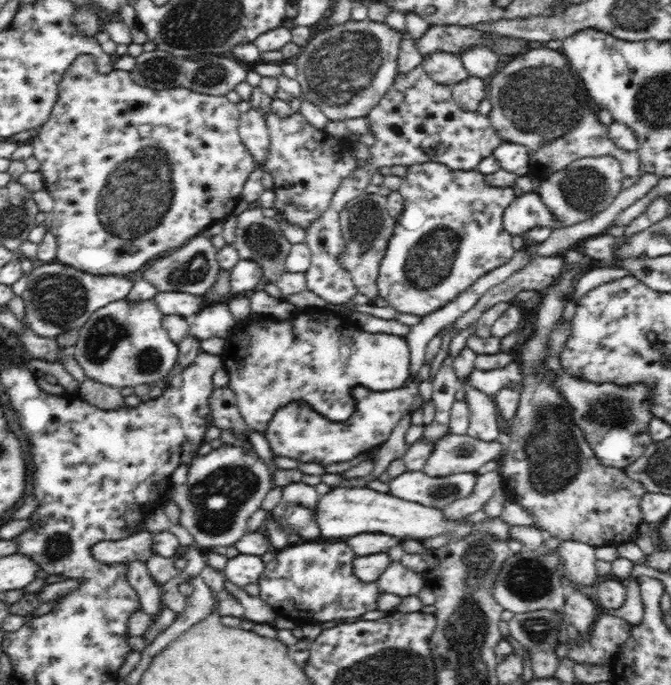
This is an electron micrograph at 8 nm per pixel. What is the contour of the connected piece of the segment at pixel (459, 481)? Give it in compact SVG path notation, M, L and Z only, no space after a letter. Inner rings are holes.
M423 470L404 472L389 482L389 495L421 506L444 509L455 500L472 494L478 474L460 472L428 476Z

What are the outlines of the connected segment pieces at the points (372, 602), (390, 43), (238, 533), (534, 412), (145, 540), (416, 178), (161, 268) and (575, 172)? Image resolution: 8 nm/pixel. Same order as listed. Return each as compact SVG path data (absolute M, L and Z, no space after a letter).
M306 542L288 546L276 551L274 559L265 564L257 580L259 597L275 608L278 616L298 624L360 618L362 614L376 610L382 589L377 581L362 581L355 574L356 558L354 547L348 542Z
M349 20L343 25L327 27L324 32L318 33L314 38L305 43L296 58L295 65L297 66L297 77L295 79L301 86L302 95L306 100L309 100L312 104L318 106L322 111L322 114L325 114L326 118L332 122L338 122L339 120L346 121L348 118L358 118L360 116L366 117L368 112L380 102L382 96L388 92L389 87L393 84L393 79L396 78L400 42L402 42L404 36L404 33L387 26L385 23L371 22L370 20Z
M224 444L206 455L192 460L188 470L188 480L183 485L172 486L169 496L180 509L179 524L194 537L193 544L202 551L216 546L234 546L244 534L248 533L248 520L253 512L261 509L262 501L272 490L271 474L266 464L261 461L254 449L246 451L242 447Z
M574 246L573 248L568 248L562 256L564 257L565 269L562 269L560 274L557 275L556 280L554 280L554 284L552 286L548 286L546 290L544 290L543 297L541 298L541 302L537 304L534 309L534 329L533 335L527 339L519 342L519 345L515 348L516 358L515 364L518 364L518 369L521 370L522 373L522 381L520 385L522 388L520 390L520 401L517 406L517 414L512 418L512 428L510 429L510 444L507 444L506 450L504 452L504 458L502 458L502 466L500 466L499 470L501 472L501 477L503 478L504 485L502 489L508 495L508 497L516 502L517 504L522 505L524 509L528 509L530 511L530 515L532 515L535 524L539 526L542 530L546 530L549 532L551 536L554 538L559 538L562 540L572 540L576 542L584 542L590 543L594 547L598 546L620 546L620 544L624 544L625 542L631 542L632 536L636 534L636 530L640 528L640 523L643 522L643 496L646 493L646 486L643 485L642 482L639 482L638 479L632 479L630 475L628 475L628 471L623 469L614 468L612 466L608 466L607 464L601 463L598 458L596 458L595 452L592 450L590 445L586 443L586 435L582 433L582 429L578 428L575 420L573 420L575 415L575 408L572 408L571 404L568 404L567 398L563 396L563 392L557 388L557 382L559 382L559 378L557 378L557 374L555 372L549 372L549 370L545 370L545 363L547 359L550 357L550 334L552 332L552 328L556 326L556 323L562 318L562 312L564 312L564 306L568 300L572 299L572 292L574 292L575 280L577 278L575 274L575 270L580 267L589 264L592 261L586 254L583 254L583 251L579 248L579 246Z
M146 530L124 540L102 540L94 544L90 551L94 558L107 565L128 565L134 560L146 564L155 555L152 551L152 535Z
M424 162L408 167L406 175L401 178L400 188L398 192L404 199L404 208L397 216L393 235L389 239L389 243L385 250L385 254L379 264L378 278L376 278L376 286L378 287L379 296L384 298L392 308L402 314L413 314L414 316L428 316L432 312L436 312L438 308L446 306L448 302L452 302L458 294L462 294L464 290L468 290L478 278L482 278L484 274L492 272L494 268L502 266L512 260L516 250L512 247L512 235L504 228L502 222L502 214L512 204L515 199L515 189L513 187L500 187L486 181L486 175L478 170L451 170L438 162Z
M201 233L188 240L184 246L173 249L160 259L151 262L139 276L153 284L157 292L187 292L205 298L206 292L218 280L220 270L211 239Z
M587 156L573 161L565 170L538 179L538 197L552 211L556 221L562 226L572 226L592 218L606 210L614 198L622 192L622 179L625 176L620 162L614 156Z

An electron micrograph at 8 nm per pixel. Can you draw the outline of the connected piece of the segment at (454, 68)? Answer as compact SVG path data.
M436 50L421 56L423 69L438 83L448 86L466 80L470 75L462 64L462 59L450 51Z

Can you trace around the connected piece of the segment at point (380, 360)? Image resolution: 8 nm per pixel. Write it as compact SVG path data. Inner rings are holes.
M328 306L322 309L298 309L286 321L262 319L262 322L233 332L226 339L223 367L229 375L229 388L236 395L237 408L249 429L264 435L274 412L297 401L310 405L332 422L345 422L357 409L357 403L352 397L355 388L385 392L405 386L406 380L411 377L411 352L405 339L387 333L368 333L356 324L342 325L339 322L340 316L340 312Z

